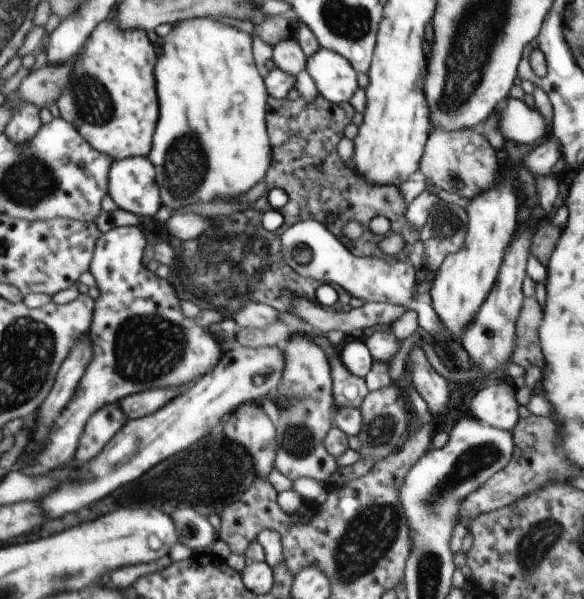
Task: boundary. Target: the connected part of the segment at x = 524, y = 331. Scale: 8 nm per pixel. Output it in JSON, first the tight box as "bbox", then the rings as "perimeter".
{"bbox":[510,298,545,371],"perimeter":[[[524,298],[521,313],[517,319],[517,349],[513,351],[510,361],[521,365],[525,370],[529,367],[539,367],[543,371],[545,367],[539,339],[539,326],[542,319],[542,307],[537,302],[537,298]]]}

